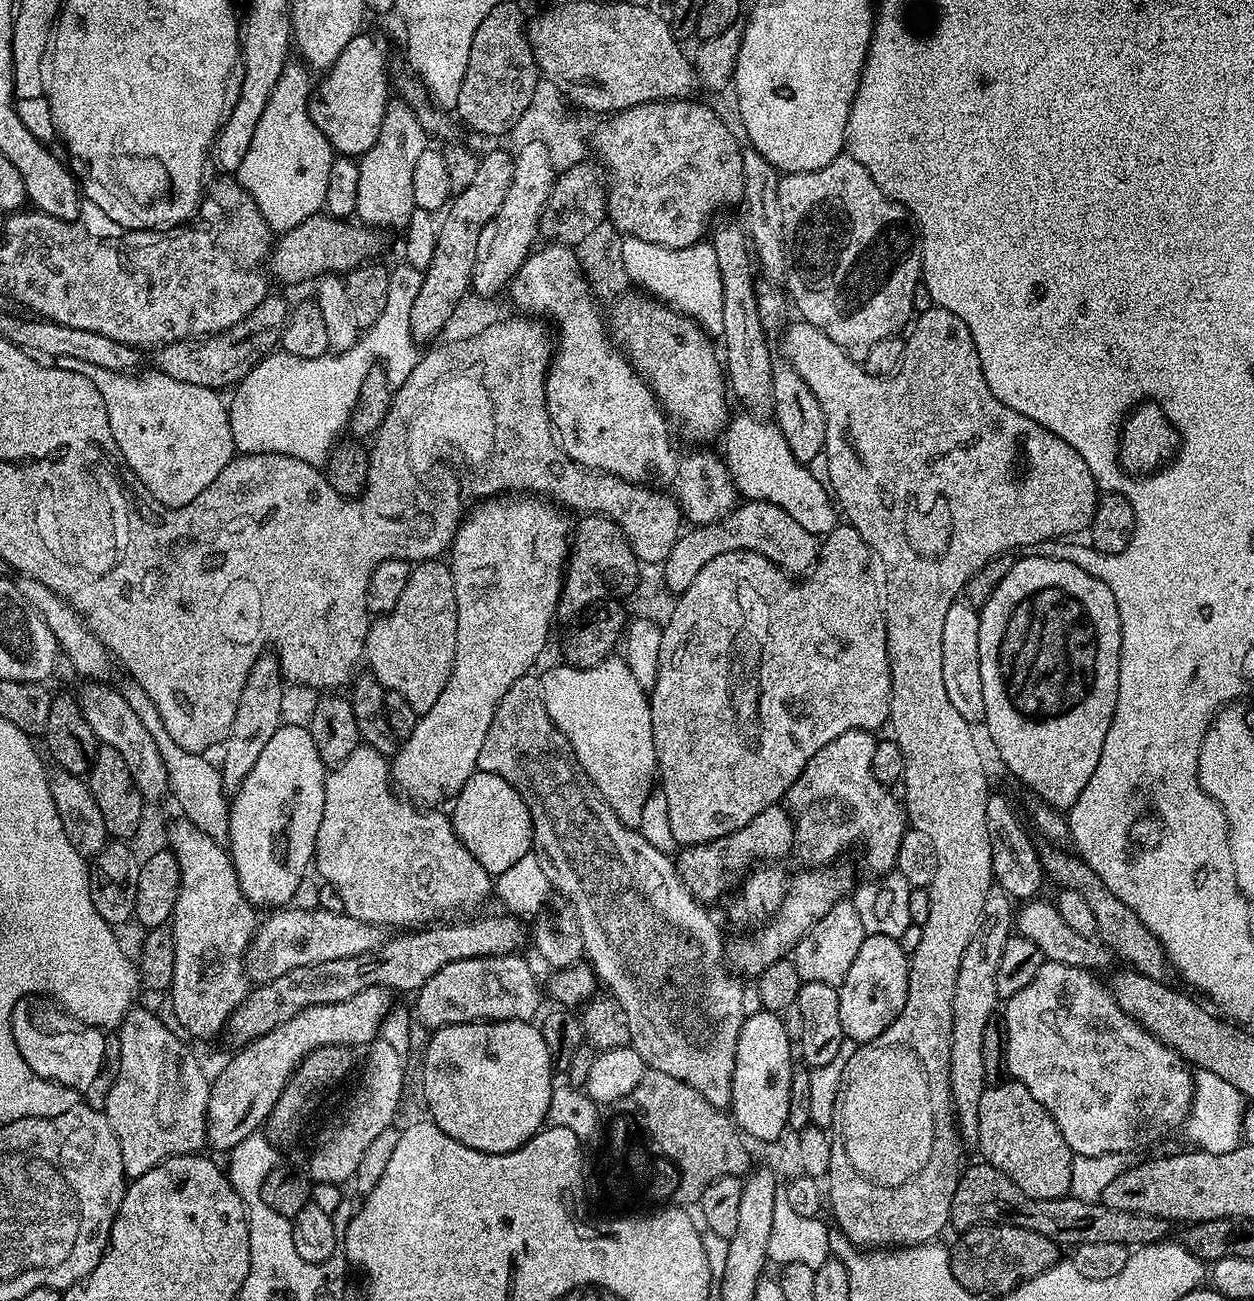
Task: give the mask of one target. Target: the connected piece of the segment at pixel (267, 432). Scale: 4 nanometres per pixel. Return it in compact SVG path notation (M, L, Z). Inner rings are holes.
M405 262L389 271L390 290L382 293L384 305L380 308L380 317L372 324L372 329L365 331L354 346L344 352L325 354L318 358L300 360L294 354L283 350L273 351L259 360L250 371L235 385L230 396L228 417L230 430L234 438L237 453L269 452L270 454L286 454L290 458L298 458L307 464L324 466L328 456L341 439L340 431L349 427L349 420L355 408L362 378L379 366L386 374L392 386L398 386L410 378L410 370L414 370L418 359L418 341L410 330L410 306L414 306L414 298L418 298L418 290L424 281L423 271L414 269Z

